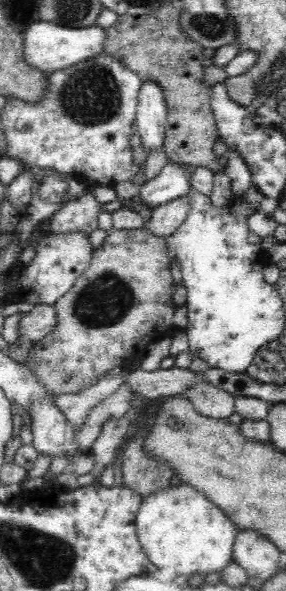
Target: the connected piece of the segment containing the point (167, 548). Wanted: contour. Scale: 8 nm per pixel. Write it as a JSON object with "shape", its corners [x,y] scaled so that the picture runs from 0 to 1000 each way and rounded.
{"shape":[[[654,817],[535,831],[497,844],[472,888],[483,917],[535,956],[612,959],[629,973],[773,970],[815,949],[829,895],[794,871]]]}

